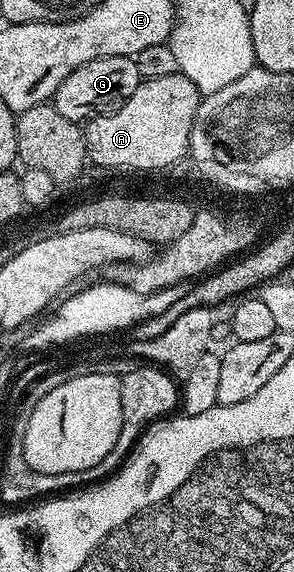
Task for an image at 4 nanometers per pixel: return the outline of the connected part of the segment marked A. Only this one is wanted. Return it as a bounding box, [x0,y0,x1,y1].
[85,73,199,171]

